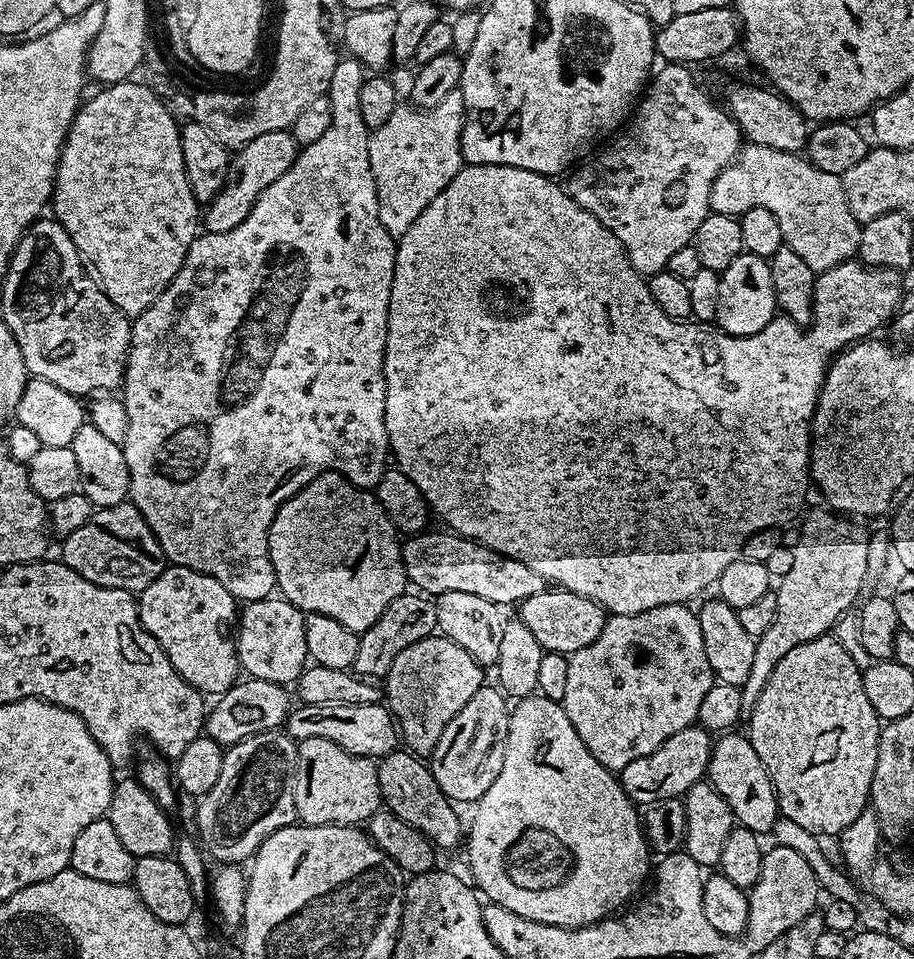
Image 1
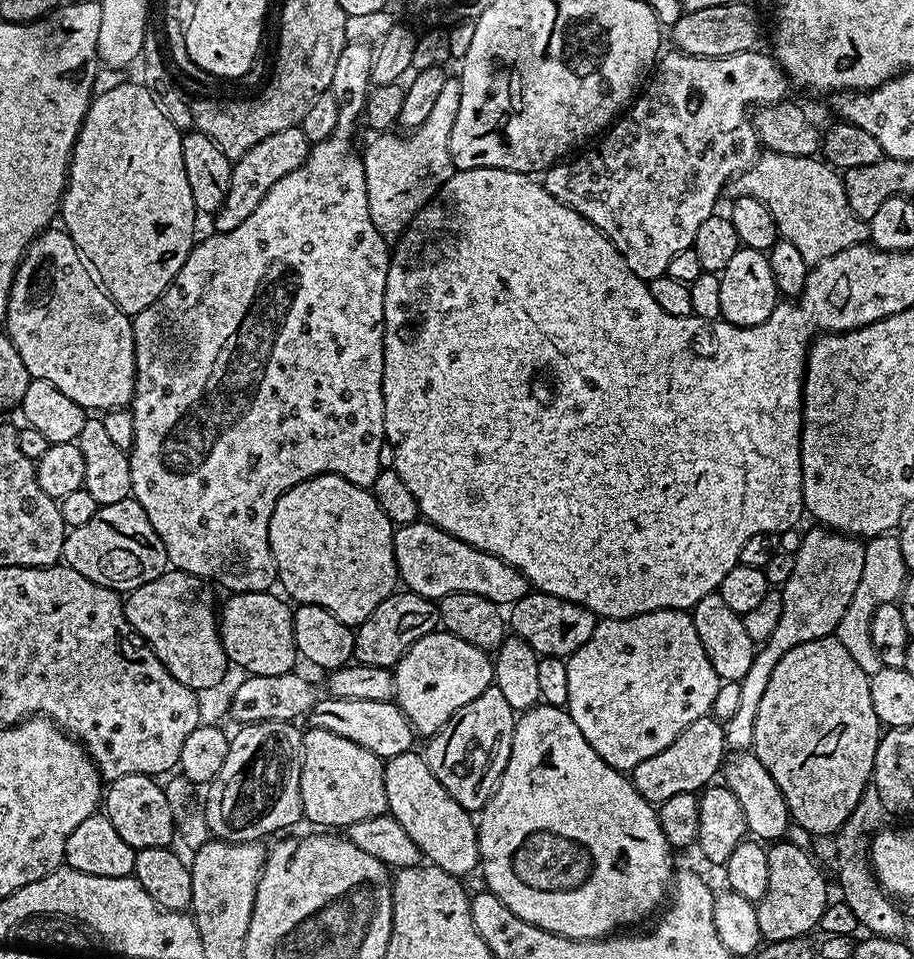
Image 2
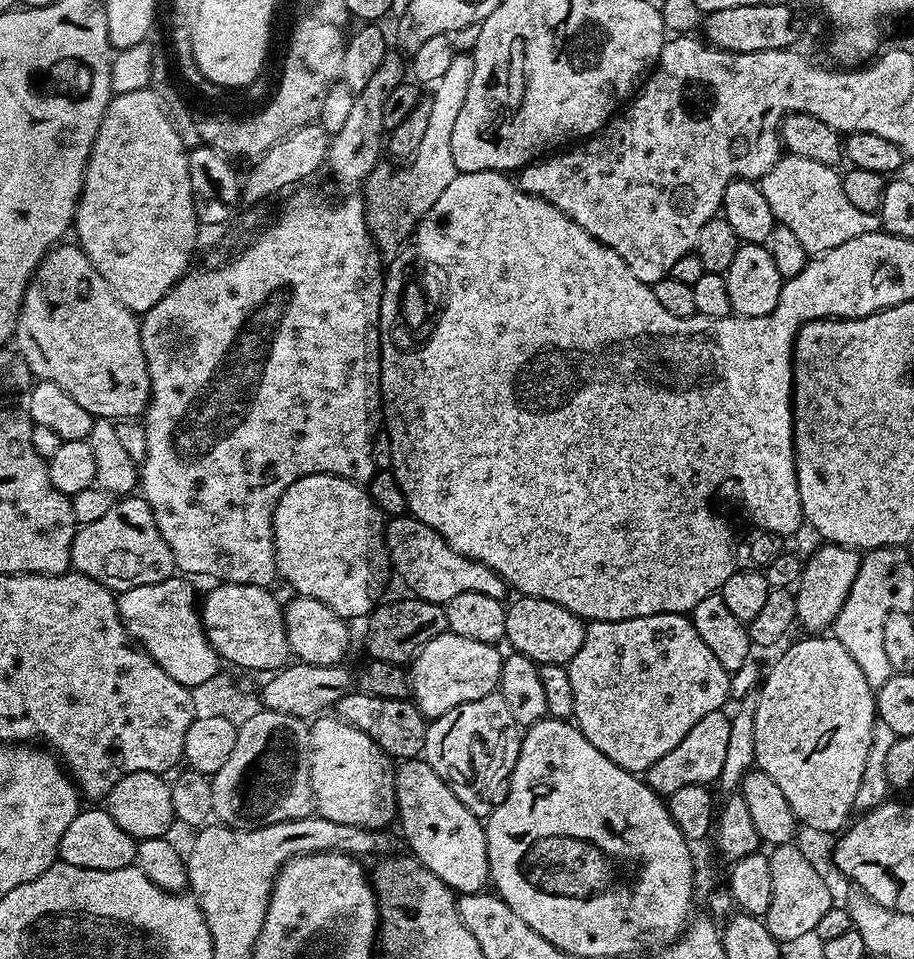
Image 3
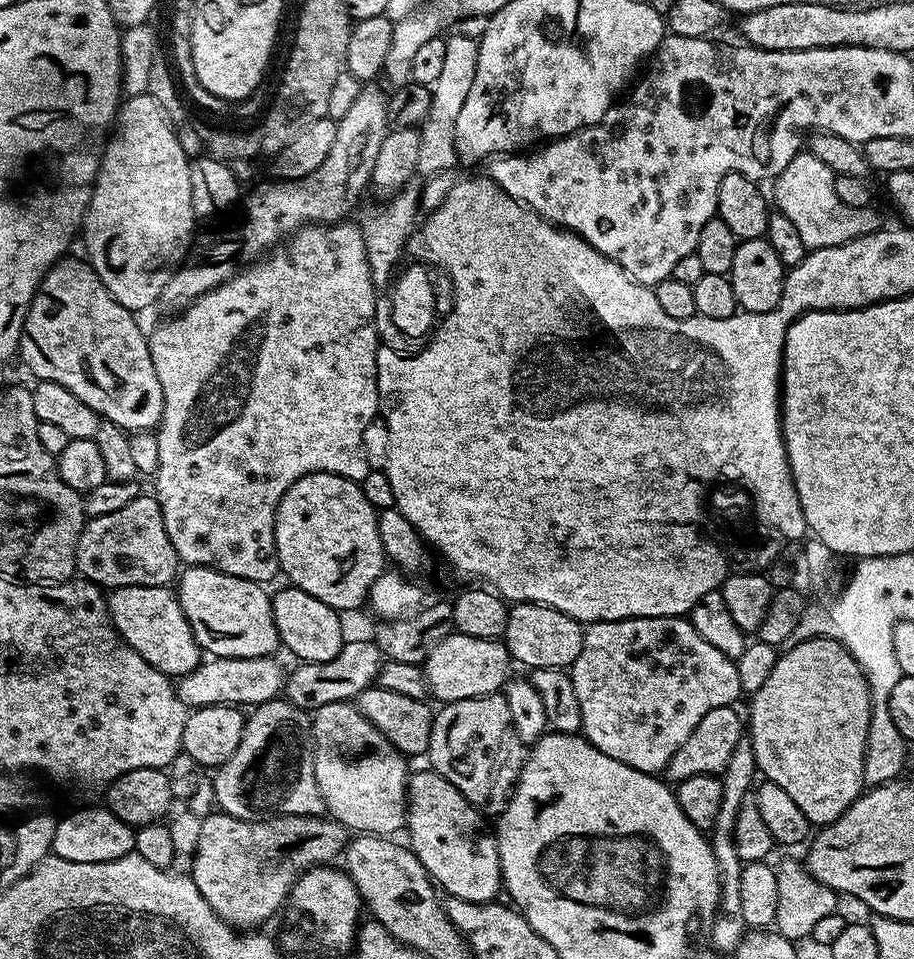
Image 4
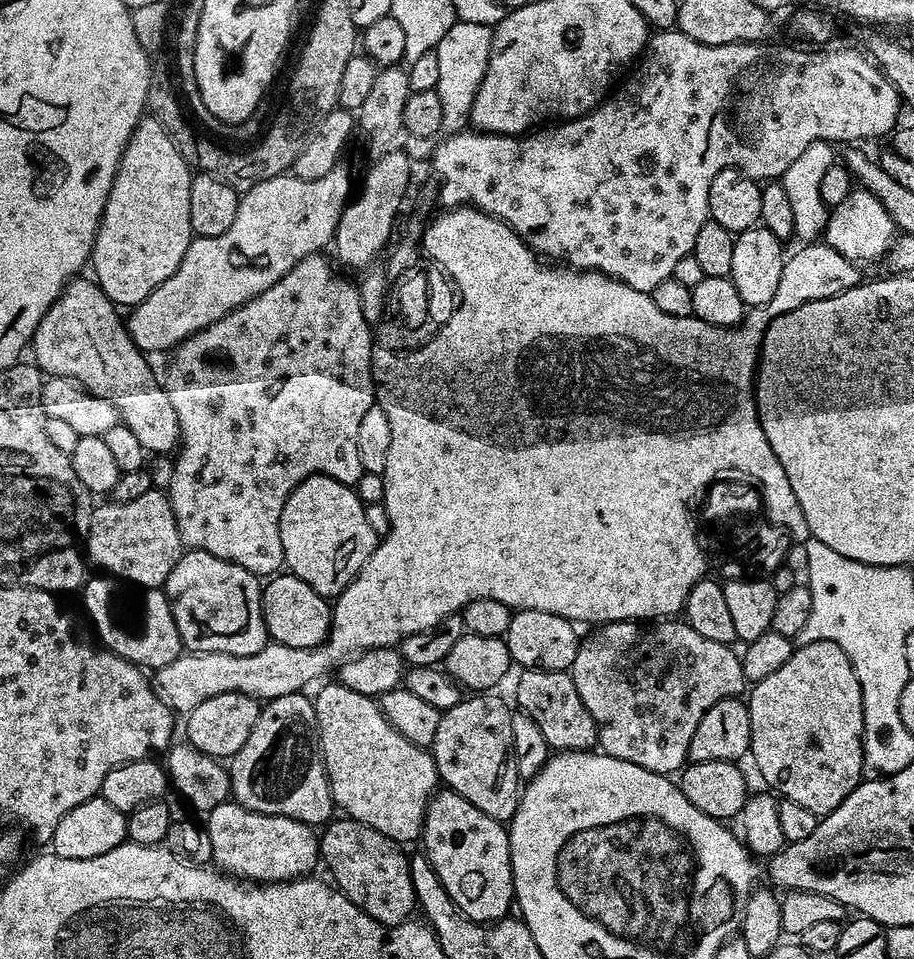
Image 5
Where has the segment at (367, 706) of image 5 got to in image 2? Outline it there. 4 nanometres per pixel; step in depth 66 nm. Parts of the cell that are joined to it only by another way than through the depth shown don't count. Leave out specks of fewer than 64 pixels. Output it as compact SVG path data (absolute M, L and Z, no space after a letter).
M308 728L304 732L300 789L304 820L325 824L328 830L344 830L362 818L374 818L388 812L384 760L358 746L358 742L350 742L350 738L330 734L330 730Z

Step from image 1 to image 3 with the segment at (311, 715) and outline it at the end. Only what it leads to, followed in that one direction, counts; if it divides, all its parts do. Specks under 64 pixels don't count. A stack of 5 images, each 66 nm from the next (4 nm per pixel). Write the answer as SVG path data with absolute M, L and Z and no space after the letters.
M351 690L337 701L334 712L350 726L370 734L370 738L378 742L378 746L386 755L397 761L417 759L424 751L424 739L429 721L411 699L391 700L390 698L378 698L374 694L366 694L359 690Z

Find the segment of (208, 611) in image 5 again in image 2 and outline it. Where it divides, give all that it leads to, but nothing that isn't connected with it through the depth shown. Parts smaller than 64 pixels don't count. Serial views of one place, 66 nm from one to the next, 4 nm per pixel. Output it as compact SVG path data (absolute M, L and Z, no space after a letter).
M269 590L229 595L229 600L222 604L218 612L220 641L228 655L228 663L237 663L248 670L250 676L286 675L298 664L293 609L287 599L279 600L274 593Z

